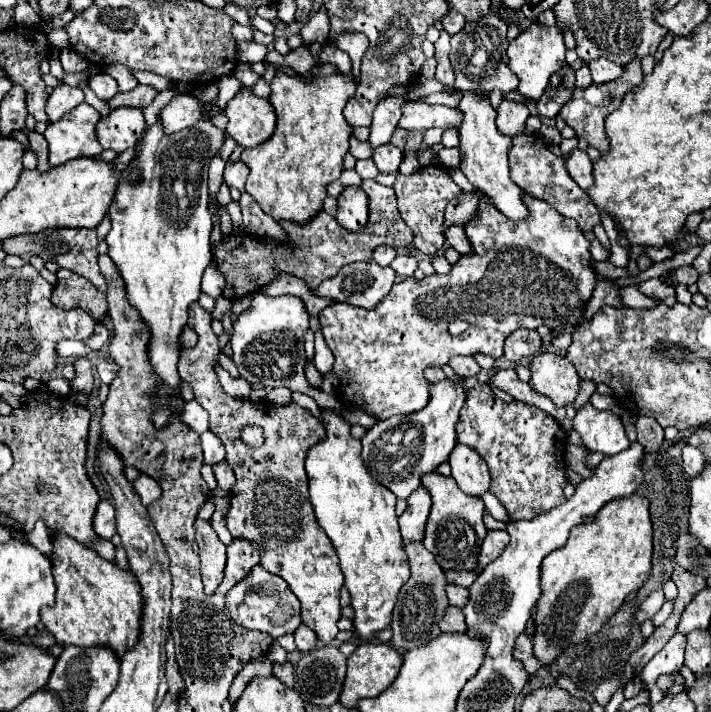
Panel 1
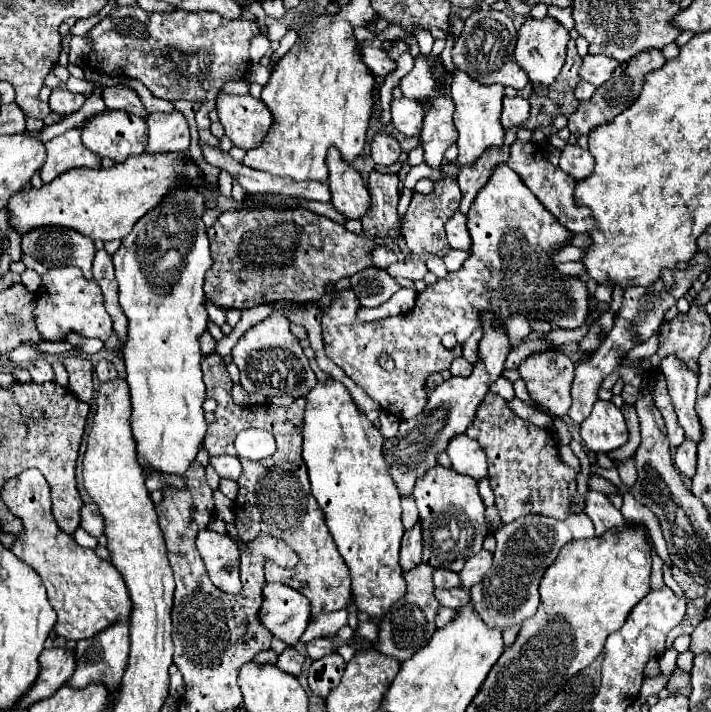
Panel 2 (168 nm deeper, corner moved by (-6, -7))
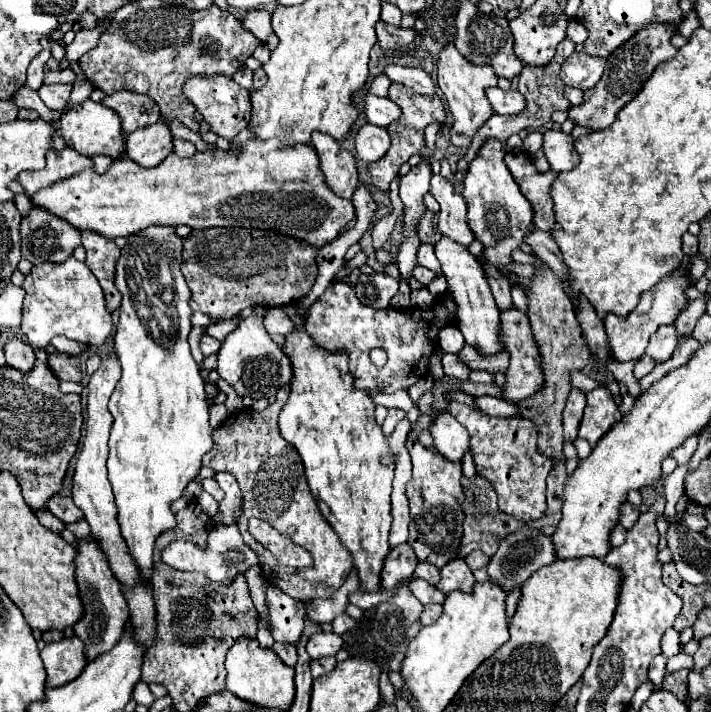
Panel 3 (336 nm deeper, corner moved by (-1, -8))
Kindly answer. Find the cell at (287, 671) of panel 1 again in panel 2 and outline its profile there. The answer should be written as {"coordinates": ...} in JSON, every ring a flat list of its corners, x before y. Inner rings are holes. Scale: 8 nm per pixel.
{"coordinates":[[286,647,286,649,280,653,276,665,278,665,282,671,298,677,300,671,302,671,302,663,304,663,304,657,302,657,294,647]]}

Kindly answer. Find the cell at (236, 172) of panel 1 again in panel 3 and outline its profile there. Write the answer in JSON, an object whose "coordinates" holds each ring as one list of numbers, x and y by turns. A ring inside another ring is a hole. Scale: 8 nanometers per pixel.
{"coordinates":[[175,138,175,154,177,156,193,156,197,150,195,150,195,144,187,142,187,140,181,140,181,138]]}

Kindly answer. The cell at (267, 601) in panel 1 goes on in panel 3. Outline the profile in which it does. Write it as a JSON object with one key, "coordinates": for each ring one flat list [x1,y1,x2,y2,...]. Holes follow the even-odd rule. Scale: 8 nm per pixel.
{"coordinates":[[273,586,267,588,265,600,271,616,271,636,275,638,275,642,295,644,303,634,307,616,303,602,291,598,289,594]]}

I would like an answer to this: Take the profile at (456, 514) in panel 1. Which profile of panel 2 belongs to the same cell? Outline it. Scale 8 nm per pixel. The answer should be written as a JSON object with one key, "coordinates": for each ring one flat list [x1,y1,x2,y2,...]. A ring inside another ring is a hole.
{"coordinates":[[438,465,426,471,422,479,418,479,414,485,414,497,420,511,420,525,424,535,422,561,434,569,442,567,456,573,462,571,464,561,482,549,482,541,488,533,488,523,484,519,486,507,478,495,476,481]]}

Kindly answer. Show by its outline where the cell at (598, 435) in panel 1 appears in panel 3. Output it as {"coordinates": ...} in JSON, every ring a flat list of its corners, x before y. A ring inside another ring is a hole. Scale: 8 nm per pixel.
{"coordinates":[[599,386,587,392,587,406,579,424,579,438,585,438,591,446,595,446,613,428,613,424,621,422,621,418,623,416,617,410,611,392,605,386]]}

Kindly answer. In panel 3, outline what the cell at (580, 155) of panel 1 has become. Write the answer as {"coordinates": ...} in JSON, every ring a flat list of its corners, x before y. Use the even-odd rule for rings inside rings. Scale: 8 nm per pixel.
{"coordinates":[[547,130,543,134,543,150,545,156,551,164,551,170,555,172,565,172,565,170,573,170,579,162,577,150,573,146,573,138,569,134,563,132,555,132,555,130]]}

